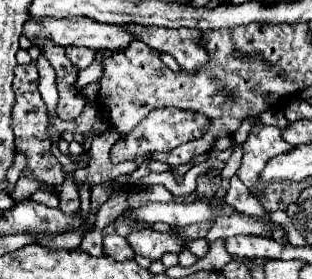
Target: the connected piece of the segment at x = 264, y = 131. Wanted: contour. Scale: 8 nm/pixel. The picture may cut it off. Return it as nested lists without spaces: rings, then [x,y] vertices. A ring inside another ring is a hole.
[[[255,125],[249,133],[243,147],[243,161],[237,171],[237,177],[251,189],[259,181],[259,171],[265,167],[267,159],[289,151],[291,145],[283,143],[281,131],[271,125]]]

